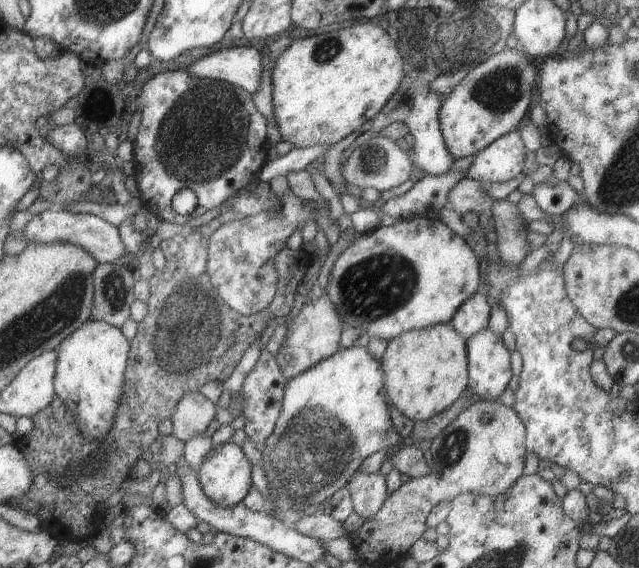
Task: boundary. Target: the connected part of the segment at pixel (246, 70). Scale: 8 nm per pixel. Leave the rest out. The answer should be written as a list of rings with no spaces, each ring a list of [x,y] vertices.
[[[250,45],[227,46],[190,61],[183,70],[191,77],[224,81],[252,94],[258,88],[261,58]]]

